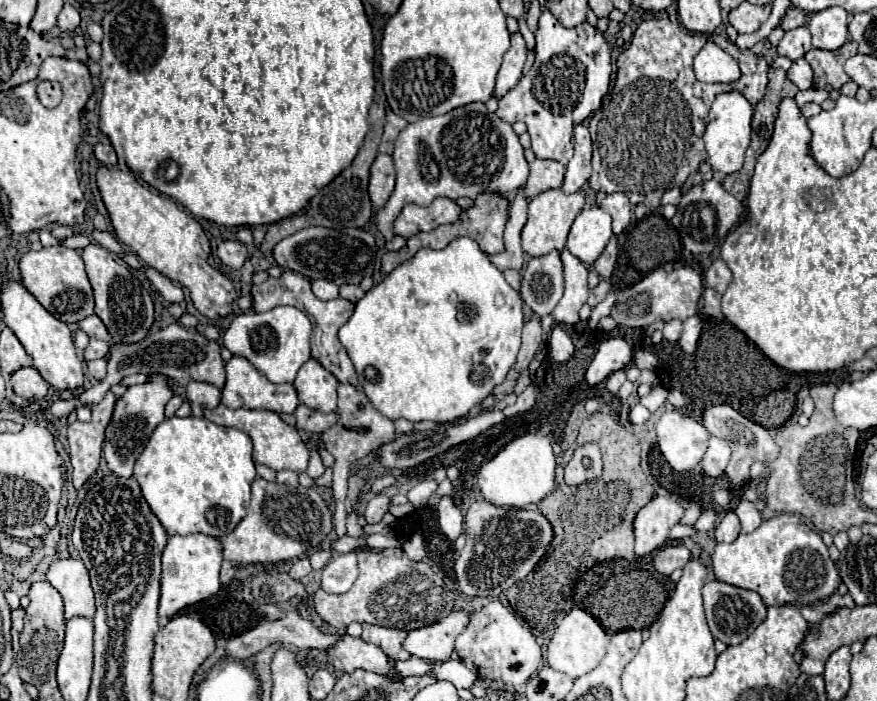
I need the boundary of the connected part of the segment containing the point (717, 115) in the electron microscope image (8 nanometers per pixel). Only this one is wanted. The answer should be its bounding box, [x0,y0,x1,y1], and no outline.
[704,91,752,175]

